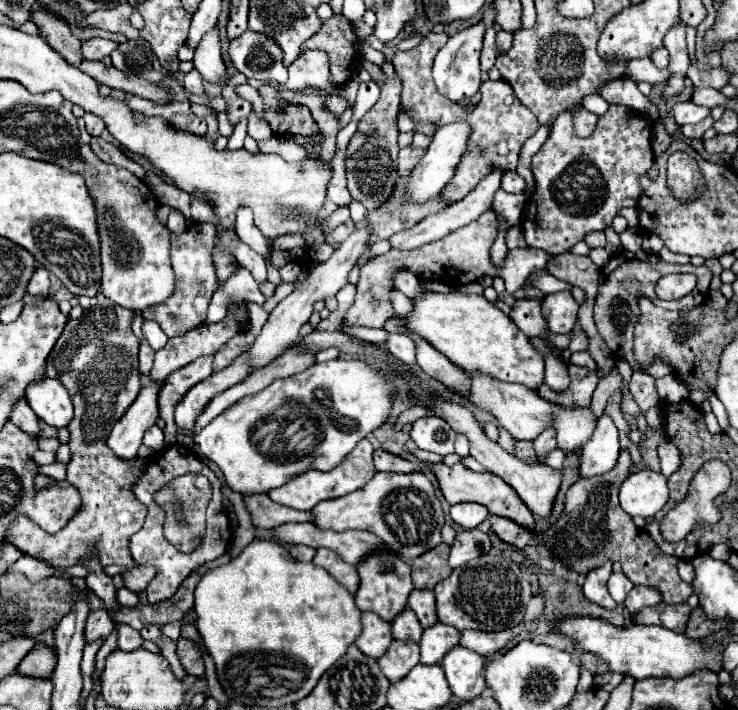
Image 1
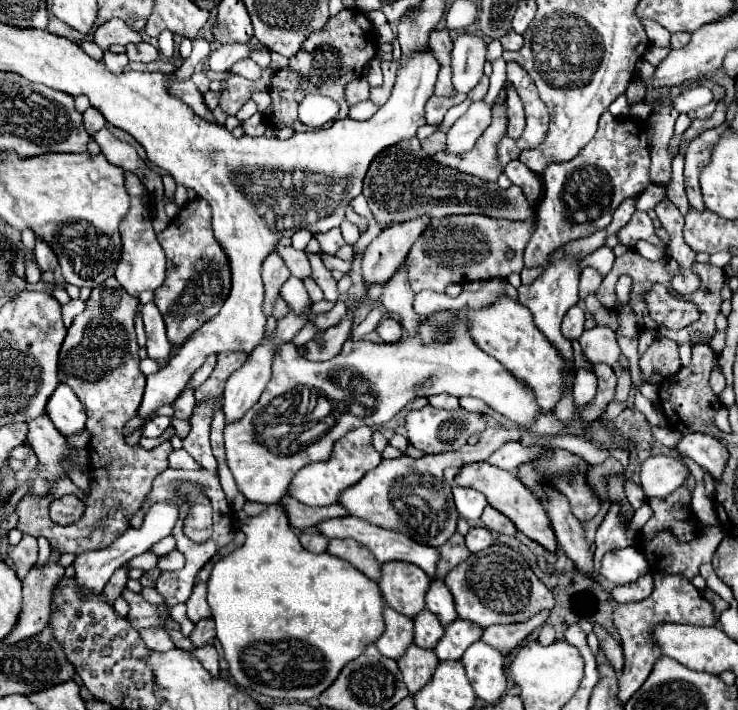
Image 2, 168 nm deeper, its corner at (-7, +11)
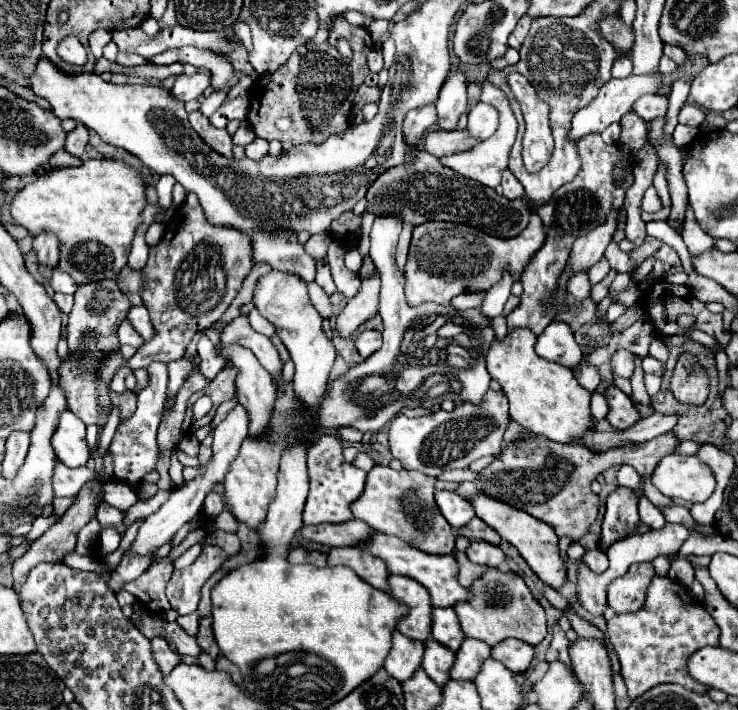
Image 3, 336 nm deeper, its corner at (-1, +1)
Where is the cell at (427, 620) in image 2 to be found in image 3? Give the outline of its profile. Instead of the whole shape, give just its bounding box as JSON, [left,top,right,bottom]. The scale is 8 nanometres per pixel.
[421,639,455,685]

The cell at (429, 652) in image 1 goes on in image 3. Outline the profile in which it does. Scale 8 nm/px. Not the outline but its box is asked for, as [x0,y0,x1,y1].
[451,637,491,681]

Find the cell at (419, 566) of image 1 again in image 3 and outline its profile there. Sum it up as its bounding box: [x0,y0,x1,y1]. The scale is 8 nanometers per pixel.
[453,551,485,587]

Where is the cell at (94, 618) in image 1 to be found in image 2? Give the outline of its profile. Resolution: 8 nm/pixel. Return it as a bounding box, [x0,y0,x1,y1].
[103,567,129,603]

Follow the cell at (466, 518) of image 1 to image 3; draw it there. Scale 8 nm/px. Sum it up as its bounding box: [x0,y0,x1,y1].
[435,491,475,529]

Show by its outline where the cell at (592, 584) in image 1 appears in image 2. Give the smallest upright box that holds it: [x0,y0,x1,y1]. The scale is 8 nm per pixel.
[595,503,639,577]

